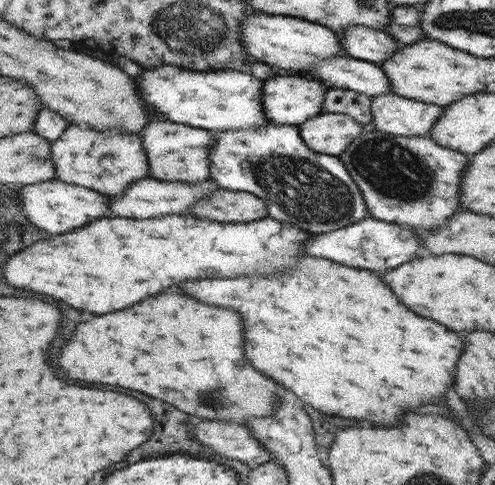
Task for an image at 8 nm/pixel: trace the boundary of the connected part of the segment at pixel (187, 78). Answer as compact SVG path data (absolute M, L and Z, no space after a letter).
M178 65L146 67L137 78L138 96L166 121L193 125L209 131L238 130L268 125L262 110L262 83L248 72L234 69L198 71Z

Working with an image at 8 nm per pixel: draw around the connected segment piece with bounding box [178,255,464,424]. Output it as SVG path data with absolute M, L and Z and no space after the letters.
M302 255L296 263L296 267L280 271L280 274L272 274L272 276L262 276L262 278L208 278L208 280L188 280L186 284L178 284L178 288L186 294L192 296L194 300L202 302L202 304L210 304L210 306L224 306L230 308L234 312L240 314L242 324L244 324L244 332L246 332L246 360L250 360L254 364L254 368L258 368L258 372L266 372L266 376L270 376L274 382L278 382L280 386L284 386L286 390L294 392L300 400L304 400L306 404L310 404L311 408L324 412L324 414L336 414L336 416L350 416L350 418L366 418L378 424L394 424L398 418L404 416L404 412L410 406L420 406L422 402L432 404L432 402L440 402L446 394L446 386L450 386L454 382L454 370L456 370L456 362L458 356L462 354L462 338L458 338L458 334L450 332L432 320L426 320L422 316L416 316L414 312L410 312L406 306L400 304L398 296L382 279L381 275L374 271L350 267L343 265L338 261L328 260L322 257L310 255Z

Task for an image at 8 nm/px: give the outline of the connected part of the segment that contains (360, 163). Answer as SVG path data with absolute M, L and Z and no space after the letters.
M376 130L363 131L350 146L346 147L346 151L340 157L361 190L362 197L365 198L370 217L429 231L440 229L442 223L446 223L448 216L452 216L458 210L460 172L462 172L462 162L466 166L468 156L448 150L430 136L394 136Z

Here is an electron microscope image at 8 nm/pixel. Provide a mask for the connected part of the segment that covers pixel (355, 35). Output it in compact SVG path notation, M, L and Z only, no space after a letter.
M348 25L338 34L344 55L377 65L391 58L394 51L401 46L383 30L379 31L364 25Z

